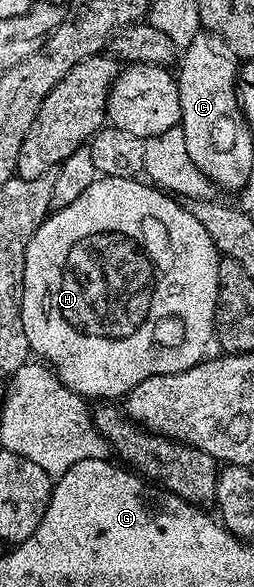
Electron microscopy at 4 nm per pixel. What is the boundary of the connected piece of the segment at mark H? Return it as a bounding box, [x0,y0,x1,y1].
[21,176,221,399]

